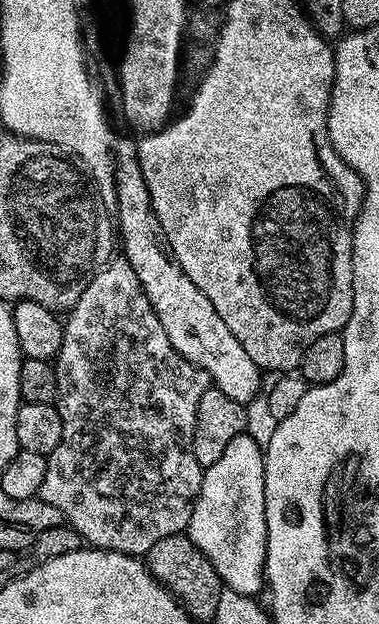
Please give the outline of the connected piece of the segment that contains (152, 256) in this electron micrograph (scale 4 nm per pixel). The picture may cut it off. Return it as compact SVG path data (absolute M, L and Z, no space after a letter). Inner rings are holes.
M129 138L129 140L121 141L120 144L118 141L114 145L114 150L115 204L117 209L119 208L117 236L121 241L121 248L123 244L122 259L127 260L129 266L133 266L137 278L141 278L141 286L145 290L157 318L161 318L161 326L165 326L165 334L169 334L169 342L173 346L173 350L177 350L177 354L181 354L189 362L193 362L198 368L205 370L209 374L212 385L220 388L225 394L229 394L229 398L233 398L233 402L246 406L261 392L261 369L255 365L253 358L249 358L249 354L245 354L245 346L241 346L241 342L237 342L237 338L233 338L233 334L229 334L229 326L225 326L225 322L221 322L221 314L217 314L217 310L213 310L213 302L209 302L209 298L205 298L205 294L201 294L201 290L197 290L197 286L193 286L189 274L185 274L185 270L181 270L175 257L165 247L164 241L160 239L159 223L155 217L155 211L151 208L149 190L145 186L145 178L141 174L141 166L135 153L135 140Z

